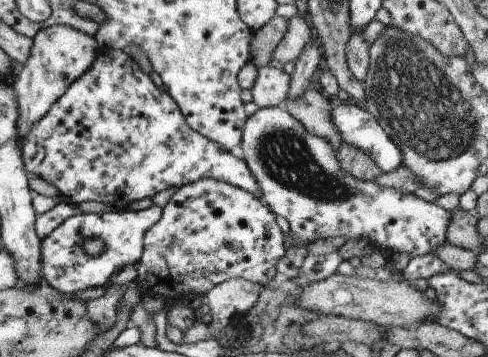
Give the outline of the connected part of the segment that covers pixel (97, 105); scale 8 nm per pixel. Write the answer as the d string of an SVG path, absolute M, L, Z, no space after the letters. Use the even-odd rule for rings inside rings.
M107 49L106 52L97 52L95 61L91 64L84 74L81 74L68 88L63 92L60 98L48 109L48 112L38 122L35 122L28 131L28 134L22 141L23 146L23 164L24 171L29 176L39 176L45 182L54 185L60 192L60 198L73 204L82 201L96 201L111 204L112 206L127 207L131 202L136 202L142 198L151 199L157 192L173 187L178 189L181 186L193 183L200 179L214 179L226 184L235 186L240 190L246 191L254 198L260 198L260 191L251 175L245 162L234 158L229 151L221 151L213 142L194 132L185 122L181 112L175 102L164 92L158 90L147 75L136 66L135 62L124 51Z

